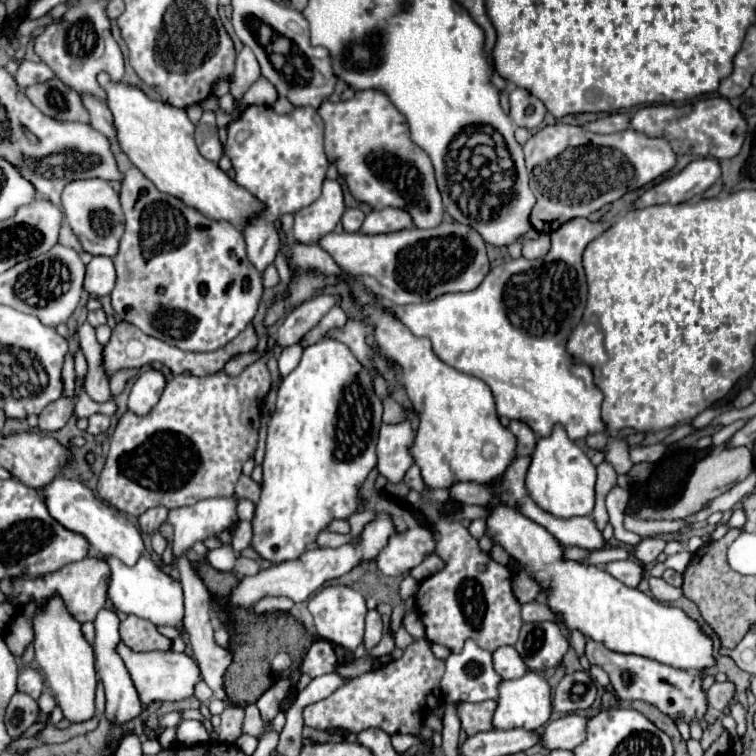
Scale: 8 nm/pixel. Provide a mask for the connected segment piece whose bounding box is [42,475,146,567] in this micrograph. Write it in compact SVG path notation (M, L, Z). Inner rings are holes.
M58 475L48 487L42 489L42 497L46 499L46 507L48 507L50 515L58 523L68 527L70 531L82 533L90 541L92 551L96 555L118 557L122 563L126 563L130 567L136 565L136 561L142 555L146 555L144 539L142 539L138 527L134 527L120 511L116 511L114 507L110 507L110 505L102 503L98 497L94 497L94 493L80 481L70 481L70 479Z

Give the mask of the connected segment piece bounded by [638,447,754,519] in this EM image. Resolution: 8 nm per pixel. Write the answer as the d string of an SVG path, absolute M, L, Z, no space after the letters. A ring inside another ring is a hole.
M718 447L718 449L712 449L710 455L706 455L694 467L694 473L690 475L680 501L676 501L674 505L670 505L666 509L654 509L650 505L642 505L642 509L638 511L638 517L642 517L642 519L680 519L680 517L688 517L688 515L700 511L702 507L706 507L706 503L710 503L718 495L726 493L738 481L744 481L752 471L754 471L752 449L748 449L748 447L730 447L730 449Z

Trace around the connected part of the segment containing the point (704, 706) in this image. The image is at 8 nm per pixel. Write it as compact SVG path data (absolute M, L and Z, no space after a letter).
M588 639L586 643L586 657L592 665L602 667L612 683L612 689L618 699L622 701L646 701L654 707L658 707L664 715L670 719L684 719L688 725L692 721L702 721L708 711L708 695L702 689L702 675L696 671L684 671L676 669L664 663L656 663L654 659L644 659L640 655L620 655L614 651L608 651L602 643L596 643Z

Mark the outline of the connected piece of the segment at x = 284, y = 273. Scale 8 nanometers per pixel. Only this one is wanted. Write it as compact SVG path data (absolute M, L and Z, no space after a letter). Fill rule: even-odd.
M278 253L278 257L276 257L274 265L276 265L278 273L280 273L280 279L282 279L282 283L284 283L284 285L288 285L288 283L290 283L290 277L292 277L292 269L290 269L288 261L286 261L286 259L284 259L284 257Z

